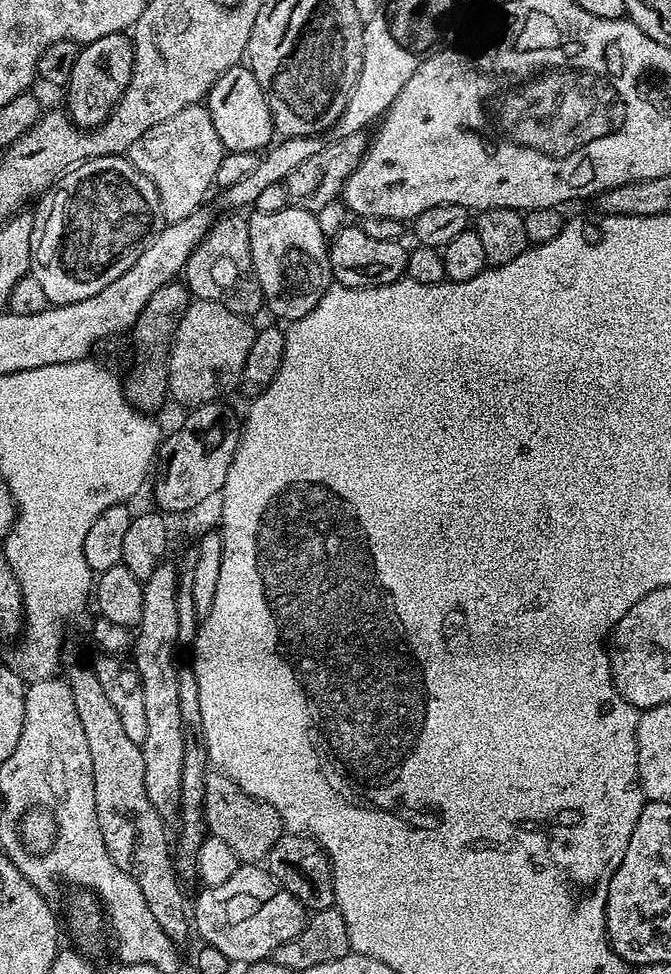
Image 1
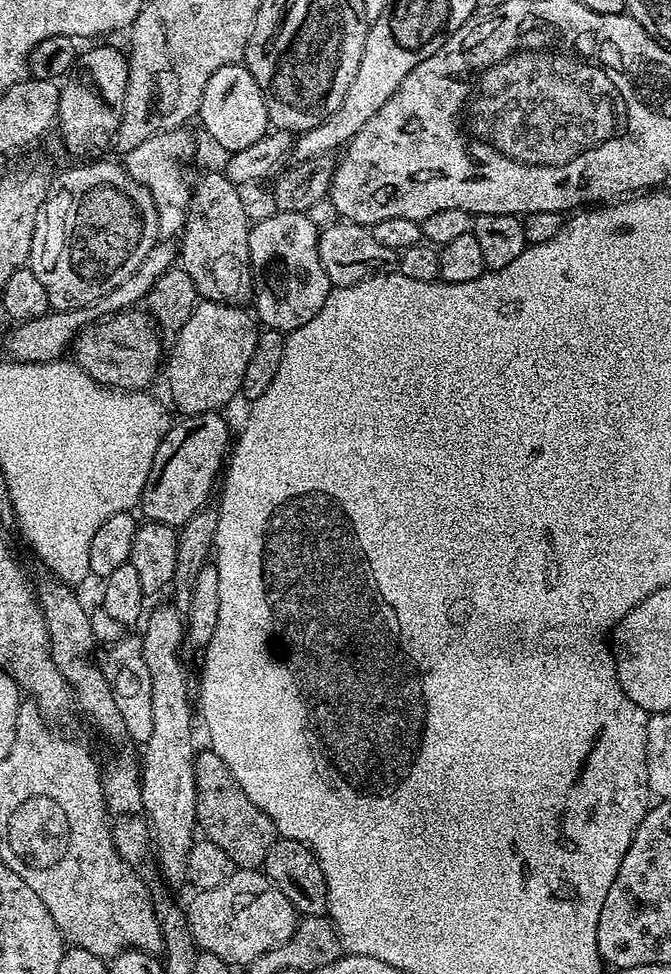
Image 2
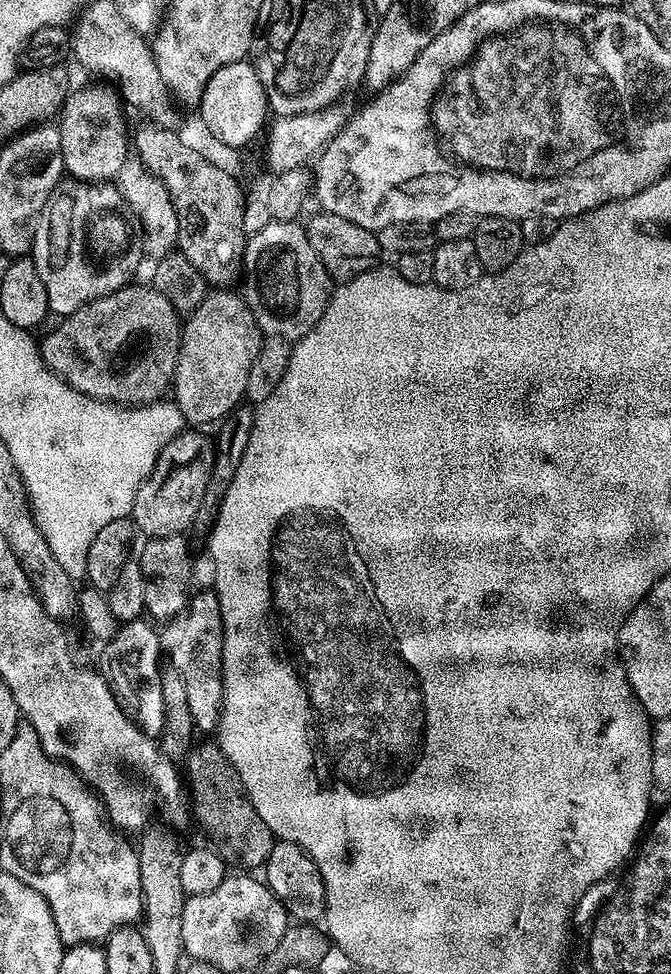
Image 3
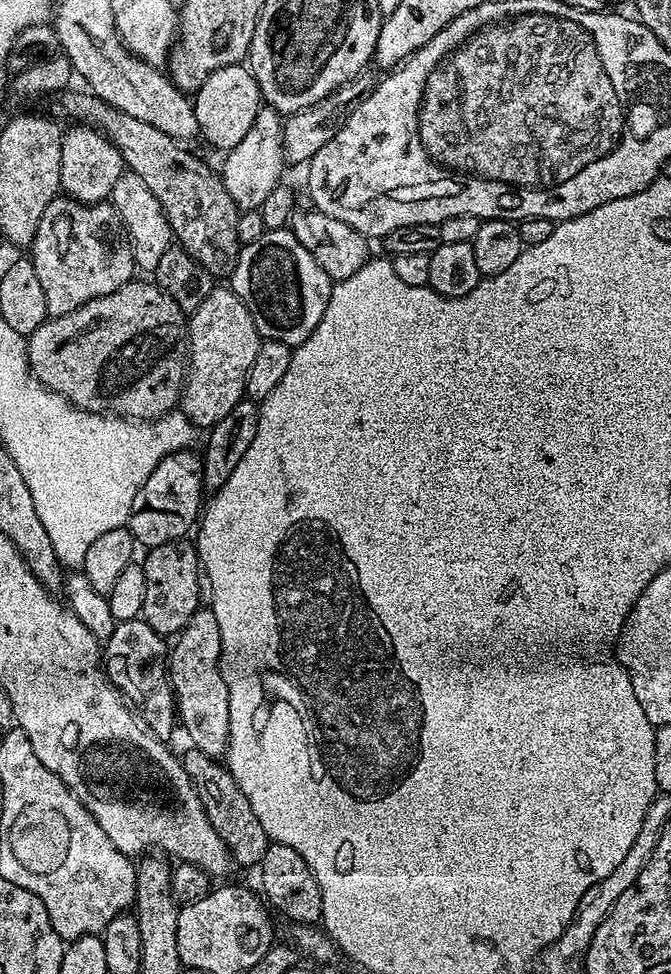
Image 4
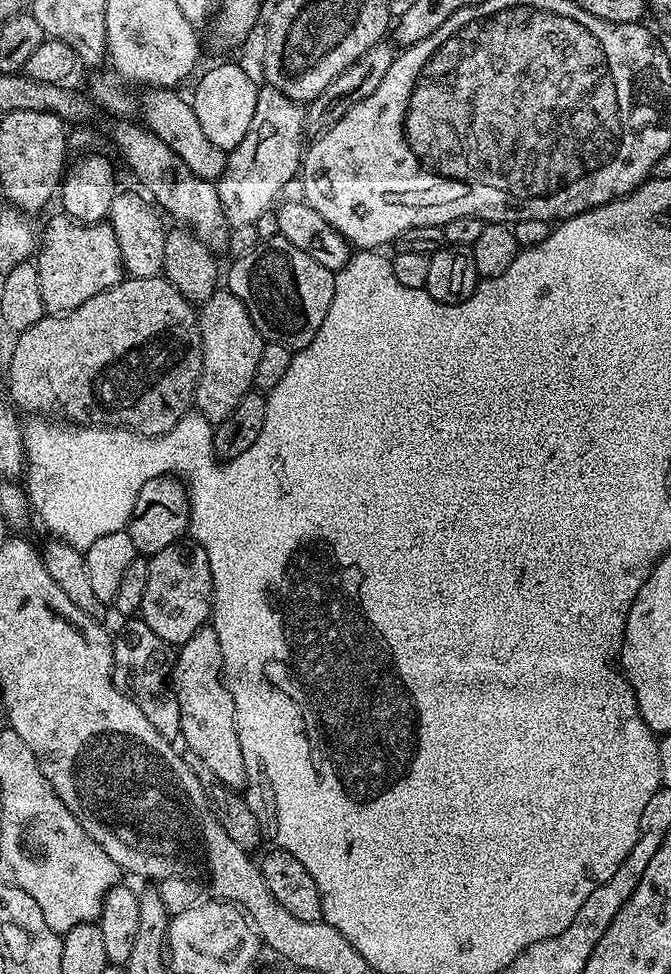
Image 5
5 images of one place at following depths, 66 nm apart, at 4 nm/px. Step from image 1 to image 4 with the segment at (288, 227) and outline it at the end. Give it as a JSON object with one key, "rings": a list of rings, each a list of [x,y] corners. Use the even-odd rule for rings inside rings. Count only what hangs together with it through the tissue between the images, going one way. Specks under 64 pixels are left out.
{"rings":[[[287,227],[265,230],[254,242],[243,245],[231,276],[232,293],[250,310],[261,337],[289,346],[306,342],[314,334],[314,326],[326,314],[334,283]]]}

